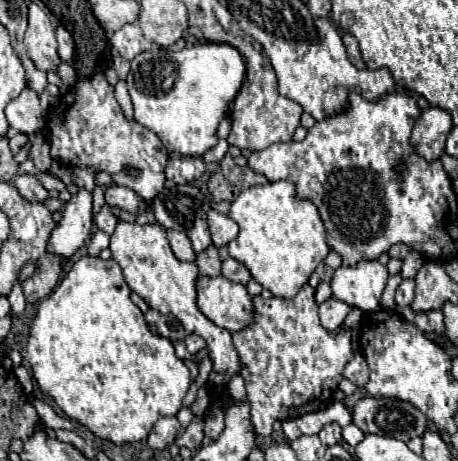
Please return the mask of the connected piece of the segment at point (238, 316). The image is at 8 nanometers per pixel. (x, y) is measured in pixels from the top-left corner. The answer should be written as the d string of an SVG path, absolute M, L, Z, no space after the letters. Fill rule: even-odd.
M200 275L196 281L196 293L200 313L204 313L214 325L234 333L250 323L252 297L244 285L234 283L222 275Z

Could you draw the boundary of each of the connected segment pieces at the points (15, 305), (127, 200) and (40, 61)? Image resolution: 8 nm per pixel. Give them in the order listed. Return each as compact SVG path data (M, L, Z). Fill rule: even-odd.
M20 281L14 283L14 287L12 287L10 295L8 295L8 301L10 301L10 305L12 305L14 315L20 315L20 313L24 311L26 299L24 299L24 291L22 291L22 283L20 283Z
M110 185L104 189L104 197L106 197L106 203L110 207L120 207L120 209L126 209L130 213L138 213L140 211L140 197L128 189L128 187L120 187L120 185Z
M34 3L28 5L28 29L26 29L24 45L28 49L28 59L36 65L36 69L44 73L58 71L62 61L56 53L54 27L46 11Z

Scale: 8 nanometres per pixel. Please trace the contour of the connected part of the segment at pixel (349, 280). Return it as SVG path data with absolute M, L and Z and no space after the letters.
M358 261L354 267L340 265L332 277L336 299L362 311L380 309L380 297L388 281L388 269L380 261Z

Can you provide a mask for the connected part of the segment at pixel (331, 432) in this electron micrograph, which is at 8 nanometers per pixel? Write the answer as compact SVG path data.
M330 423L330 425L324 425L324 427L322 427L322 431L318 433L318 437L320 437L320 441L322 441L324 445L334 445L334 443L338 443L340 437L342 437L340 431L342 431L340 425Z

